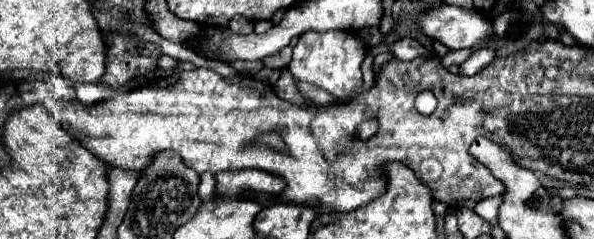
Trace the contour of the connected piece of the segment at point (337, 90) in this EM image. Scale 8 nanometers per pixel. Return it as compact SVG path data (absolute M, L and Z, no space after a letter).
M308 31L300 35L288 69L296 81L318 85L338 99L348 99L356 89L364 85L360 67L366 51L368 45L352 31Z

